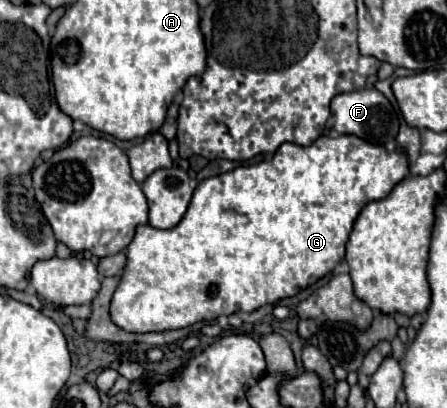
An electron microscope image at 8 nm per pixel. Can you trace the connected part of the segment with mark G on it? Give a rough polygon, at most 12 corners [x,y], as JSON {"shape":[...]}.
{"shape":[[283,144],[135,230],[111,318],[163,332],[291,298],[409,176]]}

